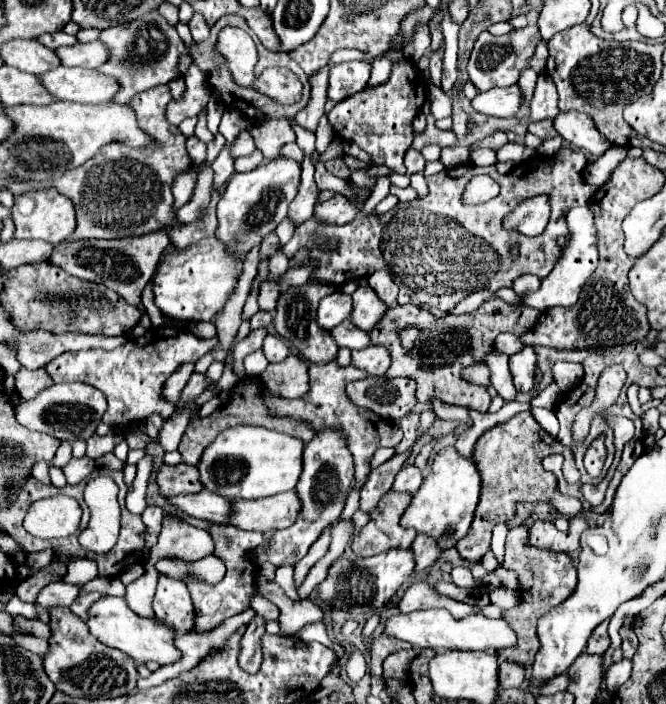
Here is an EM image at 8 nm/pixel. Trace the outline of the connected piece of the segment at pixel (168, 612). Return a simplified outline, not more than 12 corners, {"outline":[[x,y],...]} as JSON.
{"outline":[[160,574],[154,614],[192,632],[196,610],[186,584]]}

